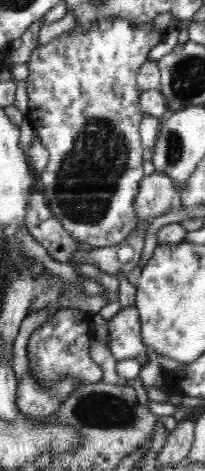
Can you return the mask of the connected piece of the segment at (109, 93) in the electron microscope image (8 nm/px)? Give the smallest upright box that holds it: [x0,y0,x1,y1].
[26,16,166,247]

